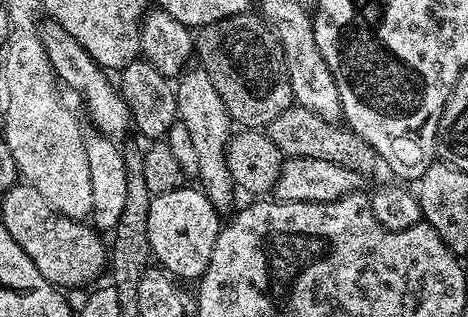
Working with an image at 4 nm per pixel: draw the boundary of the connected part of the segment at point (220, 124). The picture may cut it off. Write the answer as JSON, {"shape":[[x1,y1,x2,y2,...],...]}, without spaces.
{"shape":[[189,67,179,77,175,89,179,123,190,130,190,139,194,141,194,150,198,153,199,183,217,212,227,213,234,193,232,175,228,169,228,142,234,135,232,115,226,110,226,102,222,102,218,90,214,90,214,82,210,82,210,74,206,74,204,68]]}

